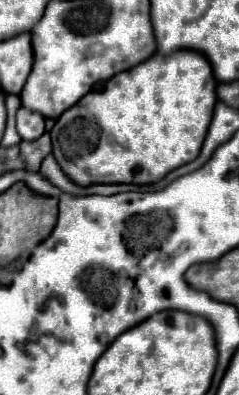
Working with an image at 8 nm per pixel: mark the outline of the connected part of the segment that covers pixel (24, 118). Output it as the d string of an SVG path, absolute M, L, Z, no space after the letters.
M21 106L17 110L17 130L23 140L33 140L39 138L45 132L45 118L33 110L25 110Z

